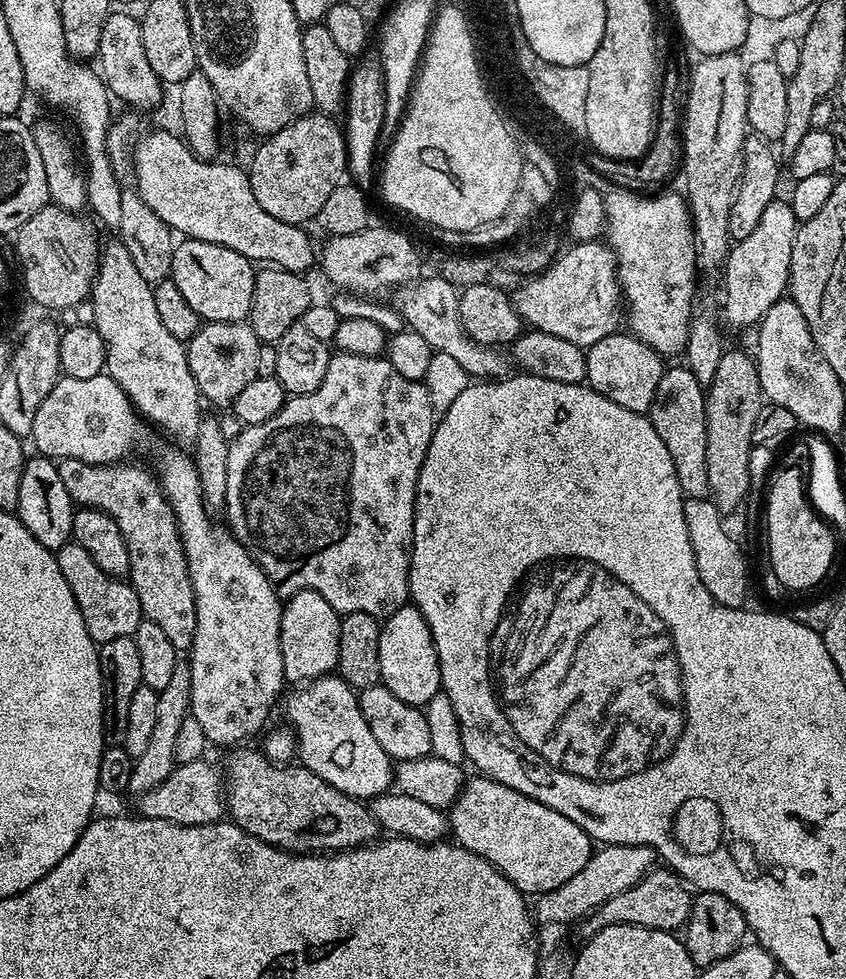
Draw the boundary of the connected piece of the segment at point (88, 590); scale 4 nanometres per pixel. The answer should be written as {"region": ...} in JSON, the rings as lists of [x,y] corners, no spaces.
{"region":[[[69,542],[55,549],[58,570],[62,570],[62,578],[70,582],[70,594],[74,594],[74,602],[78,602],[78,610],[82,610],[82,622],[86,622],[86,630],[96,645],[114,642],[114,638],[135,637],[142,619],[138,594],[127,579],[111,576],[98,570],[98,564],[82,546]]]}

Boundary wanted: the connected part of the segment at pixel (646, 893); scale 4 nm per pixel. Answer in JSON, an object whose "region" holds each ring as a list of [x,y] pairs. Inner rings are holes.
{"region":[[[653,870],[644,880],[630,886],[624,893],[612,896],[609,901],[606,901],[583,921],[582,927],[585,928],[585,933],[597,932],[611,924],[637,924],[647,928],[657,928],[663,932],[683,929],[688,923],[688,915],[691,913],[693,893],[675,872],[663,871]]]}

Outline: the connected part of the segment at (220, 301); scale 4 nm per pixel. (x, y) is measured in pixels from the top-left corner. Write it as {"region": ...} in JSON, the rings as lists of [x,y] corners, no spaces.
{"region":[[[181,239],[172,250],[174,286],[201,321],[244,322],[251,317],[257,269],[253,261],[226,246],[214,242]]]}

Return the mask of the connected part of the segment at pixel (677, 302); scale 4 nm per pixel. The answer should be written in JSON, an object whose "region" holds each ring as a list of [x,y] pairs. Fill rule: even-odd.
{"region":[[[612,190],[603,193],[606,218],[606,243],[612,249],[616,258],[616,274],[620,278],[620,290],[623,303],[626,305],[626,328],[631,335],[638,337],[646,346],[665,358],[679,357],[688,347],[688,328],[692,325],[694,311],[692,312],[692,299],[696,296],[696,252],[698,253],[698,241],[692,227],[692,213],[688,211],[688,202],[683,195],[680,196],[652,196],[647,200],[644,194],[637,194],[632,190]]]}

